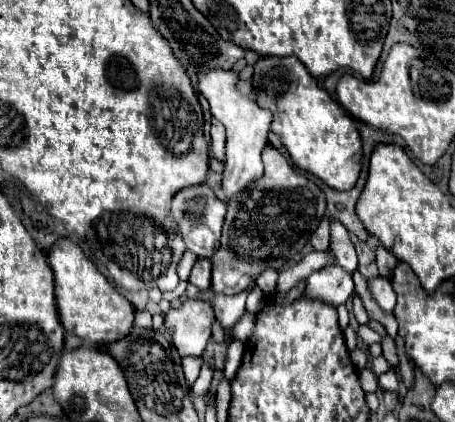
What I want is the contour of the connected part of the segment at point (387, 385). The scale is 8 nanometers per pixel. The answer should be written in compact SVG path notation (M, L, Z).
M393 369L387 371L387 373L383 373L383 375L379 375L379 387L383 391L391 391L391 393L399 391L399 379L397 379L397 375L395 375Z

